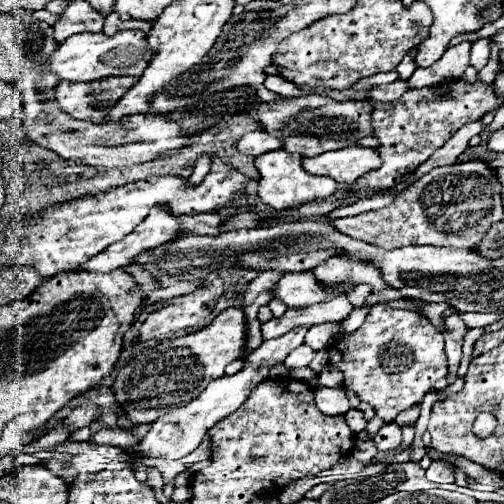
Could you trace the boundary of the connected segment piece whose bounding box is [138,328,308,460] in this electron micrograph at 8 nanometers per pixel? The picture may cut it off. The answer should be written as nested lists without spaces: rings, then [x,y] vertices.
[[[294,328],[294,330],[286,332],[280,338],[264,340],[254,352],[250,352],[246,356],[244,368],[238,374],[222,376],[222,378],[210,382],[208,388],[198,398],[194,398],[192,402],[188,402],[184,406],[178,406],[178,408],[170,410],[168,414],[160,416],[150,426],[148,434],[142,438],[142,442],[138,446],[140,452],[146,454],[146,456],[158,456],[158,458],[164,458],[164,460],[178,460],[178,458],[190,454],[202,442],[202,436],[208,428],[212,428],[224,416],[232,414],[248,398],[252,388],[270,376],[270,368],[276,366],[276,364],[282,364],[284,358],[304,342],[306,332],[308,332],[308,328]]]

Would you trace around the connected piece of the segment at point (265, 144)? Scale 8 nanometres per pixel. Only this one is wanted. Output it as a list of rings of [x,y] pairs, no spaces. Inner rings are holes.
[[[254,130],[254,132],[248,132],[240,138],[238,142],[238,150],[242,154],[248,154],[248,156],[260,156],[260,154],[266,154],[266,152],[272,152],[272,150],[278,150],[282,146],[282,140],[278,140],[276,136],[270,136],[270,132],[262,132],[262,130]]]

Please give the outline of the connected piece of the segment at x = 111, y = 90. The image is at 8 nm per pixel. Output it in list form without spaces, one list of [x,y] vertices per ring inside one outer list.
[[[110,76],[110,80],[92,80],[90,84],[60,80],[58,88],[54,88],[54,100],[72,118],[100,124],[110,108],[122,98],[122,92],[134,82],[136,78],[130,76]]]

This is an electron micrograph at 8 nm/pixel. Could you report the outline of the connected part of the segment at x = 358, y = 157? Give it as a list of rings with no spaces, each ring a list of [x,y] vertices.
[[[350,146],[342,150],[324,152],[314,158],[304,158],[302,168],[308,174],[334,178],[338,184],[352,184],[362,174],[376,170],[382,164],[380,156],[372,148]]]

